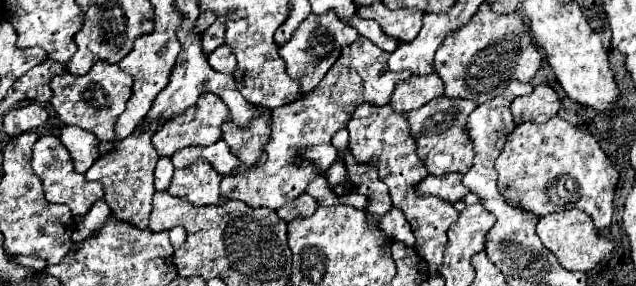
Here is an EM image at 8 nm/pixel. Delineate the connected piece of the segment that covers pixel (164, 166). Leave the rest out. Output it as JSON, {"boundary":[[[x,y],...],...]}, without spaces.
{"boundary":[[[160,158],[158,164],[156,164],[156,172],[154,172],[154,186],[156,186],[158,192],[168,190],[170,180],[172,180],[172,174],[174,174],[172,160],[170,158]]]}

